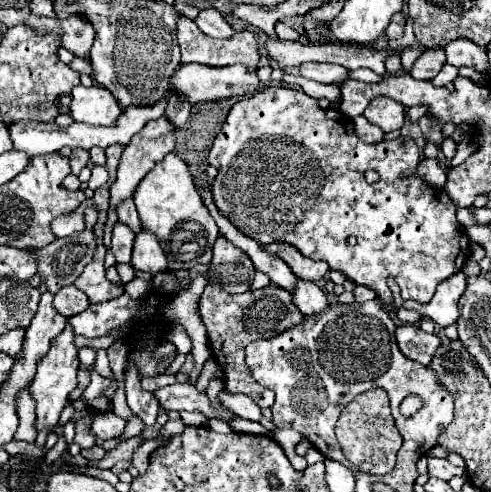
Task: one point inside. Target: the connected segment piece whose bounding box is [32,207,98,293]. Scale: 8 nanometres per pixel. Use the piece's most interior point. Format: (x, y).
(59, 264)

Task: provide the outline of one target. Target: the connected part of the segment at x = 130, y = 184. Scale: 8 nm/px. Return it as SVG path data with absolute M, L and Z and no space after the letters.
M160 117L152 123L148 123L148 127L144 127L144 131L136 133L132 137L132 141L126 145L122 157L120 157L120 163L118 163L118 177L116 181L110 185L110 207L116 209L118 203L126 201L128 197L134 195L138 183L144 179L144 175L158 163L164 159L166 153L170 153L174 149L174 127L166 121L166 117Z

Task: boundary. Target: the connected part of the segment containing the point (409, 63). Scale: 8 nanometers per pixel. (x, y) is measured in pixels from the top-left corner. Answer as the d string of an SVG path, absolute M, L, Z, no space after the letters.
M414 43L401 52L401 63L406 71L410 71L416 59L424 52L425 48Z

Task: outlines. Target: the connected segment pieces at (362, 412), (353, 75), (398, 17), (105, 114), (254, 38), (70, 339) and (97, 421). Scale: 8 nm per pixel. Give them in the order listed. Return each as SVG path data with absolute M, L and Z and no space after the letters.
M372 389L360 393L352 403L348 403L336 423L336 435L340 447L348 461L362 473L384 475L390 473L396 463L396 453L402 445L402 437L396 429L394 417L390 413L390 401L384 389Z
M368 68L352 70L347 78L364 81L366 83L378 82L380 80L380 77Z
M394 13L392 15L392 21L386 29L386 37L388 39L402 39L402 33L404 33L404 13Z
M78 85L72 89L70 95L70 115L74 121L84 121L90 125L112 125L116 121L116 115L120 115L122 111L114 95L100 85Z
M178 15L178 45L182 51L182 63L200 63L200 65L208 65L208 67L228 67L228 65L236 65L242 63L248 67L248 71L256 71L258 63L260 63L260 49L258 49L258 35L250 33L250 31L238 31L228 39L214 39L214 37L206 37L198 25L186 17L186 15Z
M66 327L56 339L52 339L50 343L50 351L48 355L42 359L38 371L36 371L36 377L30 385L30 395L32 399L36 401L36 421L34 421L34 427L36 431L42 431L46 427L54 427L60 419L60 413L62 409L68 405L68 395L70 391L76 389L76 371L80 367L80 361L78 361L78 349L74 345L74 331L72 327Z
M98 413L92 421L92 433L98 439L110 439L110 437L118 437L124 431L126 421L122 417L118 417L116 413Z

